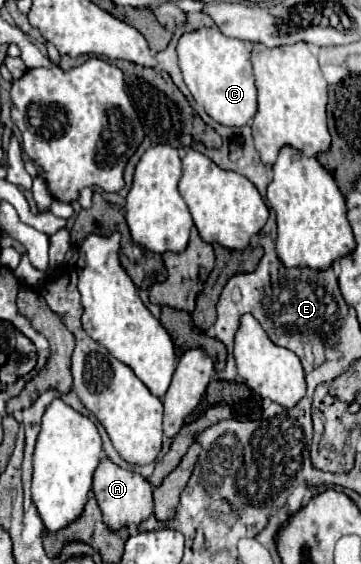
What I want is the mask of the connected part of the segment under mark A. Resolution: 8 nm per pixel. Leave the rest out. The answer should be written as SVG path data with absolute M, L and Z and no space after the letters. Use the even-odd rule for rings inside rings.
M103 457L99 461L99 467L95 469L93 491L95 491L97 503L103 511L103 521L111 529L139 525L143 519L147 519L153 513L153 485L145 477L141 477L139 473L133 473L129 469L121 469L109 457Z

